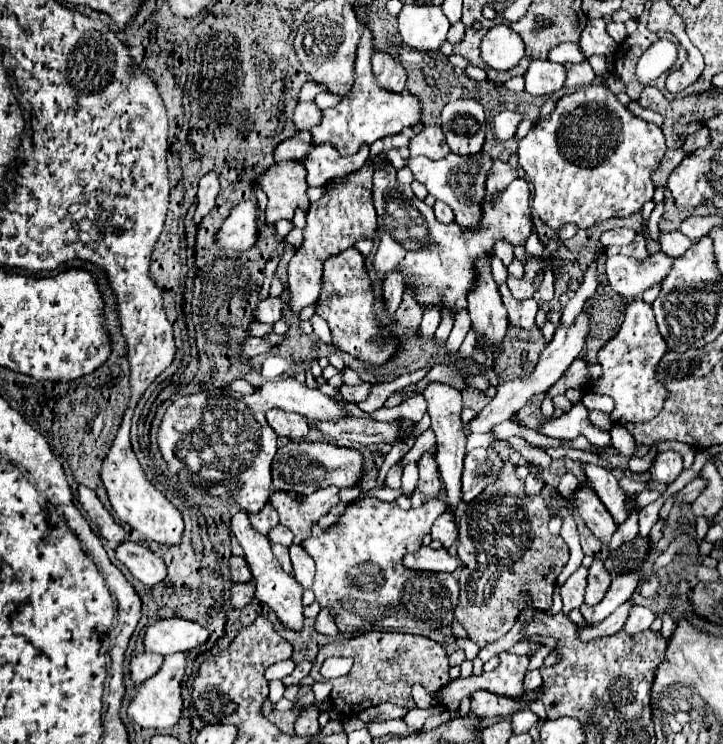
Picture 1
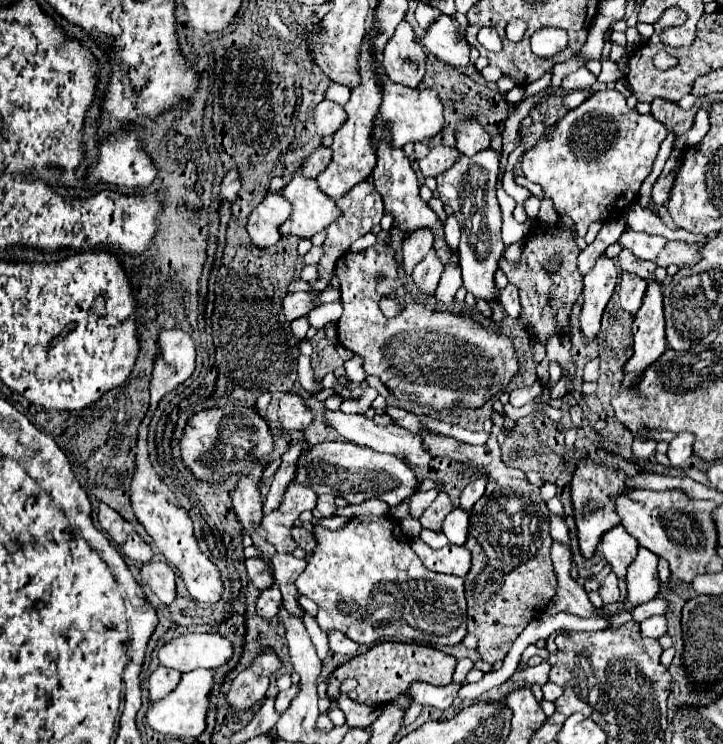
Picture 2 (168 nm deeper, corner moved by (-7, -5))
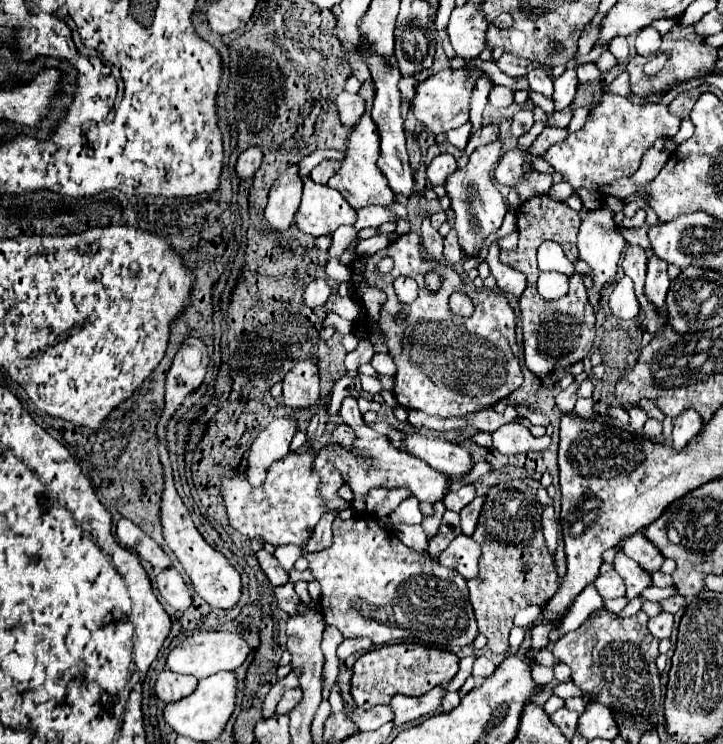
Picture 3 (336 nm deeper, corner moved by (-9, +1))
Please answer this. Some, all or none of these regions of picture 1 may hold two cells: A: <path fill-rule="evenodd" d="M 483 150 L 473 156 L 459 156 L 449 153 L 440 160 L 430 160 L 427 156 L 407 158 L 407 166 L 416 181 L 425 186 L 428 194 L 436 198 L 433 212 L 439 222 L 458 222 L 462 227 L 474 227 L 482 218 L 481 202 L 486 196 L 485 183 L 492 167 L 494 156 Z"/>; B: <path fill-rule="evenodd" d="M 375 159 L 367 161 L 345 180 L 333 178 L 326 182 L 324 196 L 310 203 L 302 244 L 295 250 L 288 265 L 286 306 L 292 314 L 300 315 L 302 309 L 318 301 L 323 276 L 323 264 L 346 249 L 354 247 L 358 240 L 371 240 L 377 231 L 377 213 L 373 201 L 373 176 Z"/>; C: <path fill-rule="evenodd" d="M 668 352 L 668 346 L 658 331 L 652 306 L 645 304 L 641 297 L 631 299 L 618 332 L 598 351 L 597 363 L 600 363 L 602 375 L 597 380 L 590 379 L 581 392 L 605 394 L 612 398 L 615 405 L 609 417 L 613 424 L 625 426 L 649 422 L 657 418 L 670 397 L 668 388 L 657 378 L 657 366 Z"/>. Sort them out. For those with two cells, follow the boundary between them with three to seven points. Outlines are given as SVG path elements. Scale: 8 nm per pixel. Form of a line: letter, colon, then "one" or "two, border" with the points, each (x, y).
A: two, border (436, 200), (443, 201), (449, 207), (454, 214), (455, 220)
B: one
C: one

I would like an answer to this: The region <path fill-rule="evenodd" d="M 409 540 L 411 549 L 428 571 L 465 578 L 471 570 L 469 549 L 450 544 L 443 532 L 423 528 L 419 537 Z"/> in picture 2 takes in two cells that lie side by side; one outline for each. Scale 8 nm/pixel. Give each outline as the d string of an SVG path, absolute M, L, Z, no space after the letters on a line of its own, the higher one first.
M425 528L421 531L419 538L432 547L432 549L441 549L445 545L450 544L443 532L434 532Z
M413 537L413 539L409 540L411 549L417 554L417 557L428 571L465 578L467 573L469 573L469 570L471 570L472 556L467 547L448 544L441 549L432 549L432 547L427 545L427 543L424 543L419 537Z

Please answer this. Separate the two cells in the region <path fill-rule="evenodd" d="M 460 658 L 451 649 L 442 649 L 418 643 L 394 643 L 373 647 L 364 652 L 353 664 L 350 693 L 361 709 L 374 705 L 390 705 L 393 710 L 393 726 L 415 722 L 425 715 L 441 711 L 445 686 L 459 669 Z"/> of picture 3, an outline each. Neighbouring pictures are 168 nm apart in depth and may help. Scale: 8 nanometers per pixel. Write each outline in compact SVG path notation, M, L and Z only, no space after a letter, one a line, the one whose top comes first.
M394 643L382 647L373 647L364 652L362 657L353 664L353 674L350 680L350 693L356 705L361 709L370 709L374 705L389 705L391 698L401 694L403 696L418 697L431 692L434 687L445 687L459 669L460 658L451 649L442 649L418 643Z
M434 687L431 692L418 697L398 694L391 698L389 705L393 710L393 726L401 727L405 723L415 722L425 715L441 711L441 700L446 694L445 687Z

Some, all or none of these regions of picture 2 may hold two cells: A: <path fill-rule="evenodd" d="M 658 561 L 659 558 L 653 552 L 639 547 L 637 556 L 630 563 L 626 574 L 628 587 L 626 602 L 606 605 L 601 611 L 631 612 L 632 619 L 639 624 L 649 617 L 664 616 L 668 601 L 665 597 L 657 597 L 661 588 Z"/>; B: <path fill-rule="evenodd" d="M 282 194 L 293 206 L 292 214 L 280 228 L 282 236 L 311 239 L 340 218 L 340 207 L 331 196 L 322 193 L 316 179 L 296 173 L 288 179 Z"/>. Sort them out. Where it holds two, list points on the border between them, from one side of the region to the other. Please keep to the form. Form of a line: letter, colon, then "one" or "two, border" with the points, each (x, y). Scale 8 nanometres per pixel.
A: two, border (656, 596), (637, 605), (631, 612)
B: one

